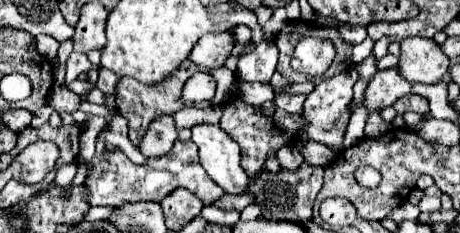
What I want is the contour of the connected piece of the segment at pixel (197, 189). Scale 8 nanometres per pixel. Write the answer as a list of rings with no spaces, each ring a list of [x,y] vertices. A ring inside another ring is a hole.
[[[177,139],[173,149],[163,157],[151,157],[145,165],[131,163],[121,149],[105,151],[103,155],[95,155],[91,161],[91,173],[85,181],[87,187],[87,203],[89,205],[123,205],[123,203],[137,203],[137,201],[161,201],[165,195],[169,195],[177,187],[185,187],[191,193],[195,193],[203,205],[215,203],[223,193],[221,187],[215,185],[213,179],[201,169],[197,147],[193,141],[181,141]]]

